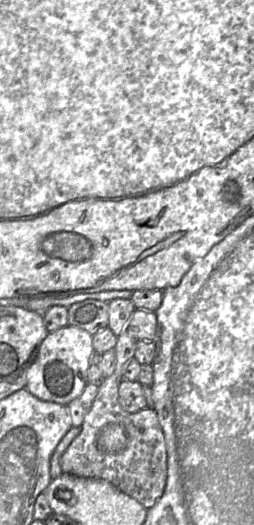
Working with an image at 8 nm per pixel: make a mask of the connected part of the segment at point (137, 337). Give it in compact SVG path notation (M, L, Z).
M135 309L128 325L117 337L115 345L116 365L113 374L104 378L99 384L98 394L91 409L86 414L80 434L72 441L60 459L63 473L84 478L106 480L118 489L139 501L145 508L154 506L164 493L167 481L167 448L163 430L156 411L145 408L136 413L125 411L119 403L119 385L123 381L125 366L134 357L140 341L154 341L157 331L157 317L154 311Z

